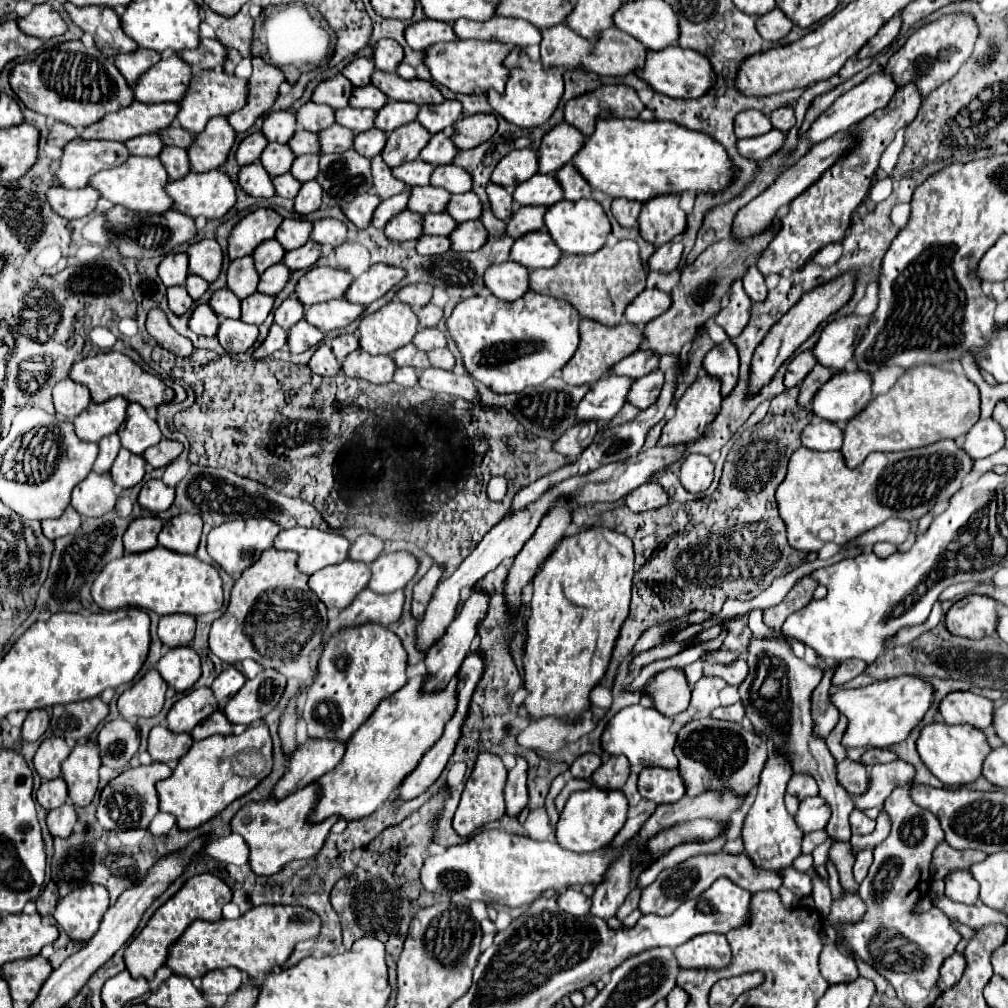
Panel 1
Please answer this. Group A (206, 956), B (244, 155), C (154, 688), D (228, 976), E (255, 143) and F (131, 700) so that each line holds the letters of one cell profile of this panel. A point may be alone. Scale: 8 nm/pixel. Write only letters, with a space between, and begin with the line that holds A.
A
B E
C F
D

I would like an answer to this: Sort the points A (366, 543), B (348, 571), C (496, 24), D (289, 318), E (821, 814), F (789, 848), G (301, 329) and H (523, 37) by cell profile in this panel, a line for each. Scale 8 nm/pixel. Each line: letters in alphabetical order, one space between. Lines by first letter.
A
B
C H
D
E
F
G

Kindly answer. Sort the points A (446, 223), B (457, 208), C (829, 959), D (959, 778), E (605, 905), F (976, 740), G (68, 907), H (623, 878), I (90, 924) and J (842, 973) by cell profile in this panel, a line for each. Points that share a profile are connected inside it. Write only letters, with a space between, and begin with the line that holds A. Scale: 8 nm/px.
A
B
C J
D F
E H
G I

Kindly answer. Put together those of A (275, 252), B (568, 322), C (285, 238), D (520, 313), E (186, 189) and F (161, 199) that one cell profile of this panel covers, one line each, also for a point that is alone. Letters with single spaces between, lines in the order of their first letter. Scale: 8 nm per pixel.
A
B D
C
E
F

